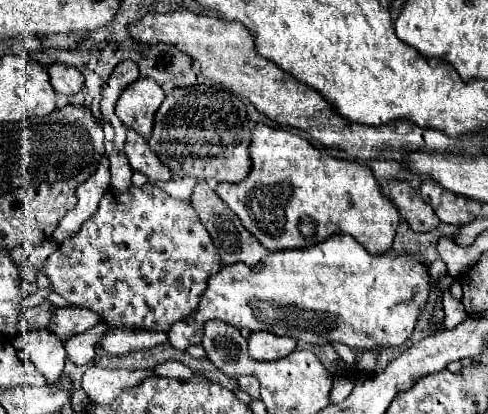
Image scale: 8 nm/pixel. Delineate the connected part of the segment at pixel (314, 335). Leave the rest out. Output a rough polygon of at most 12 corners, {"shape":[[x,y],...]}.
{"shape":[[353,236],[235,262],[167,332],[383,350],[427,304],[419,258]]}

